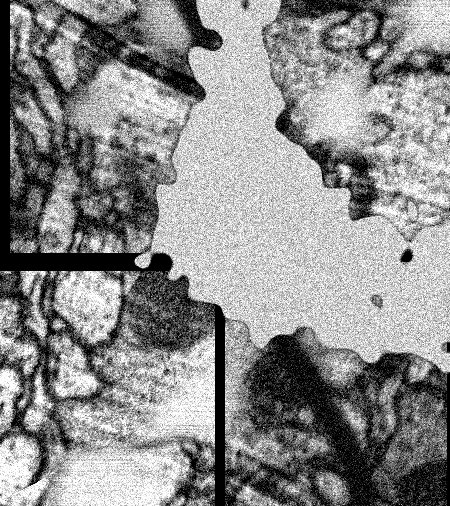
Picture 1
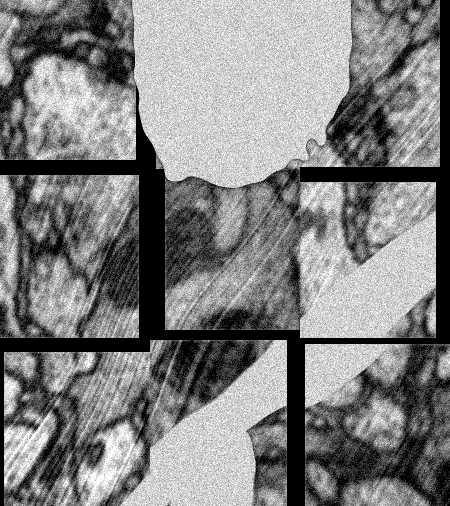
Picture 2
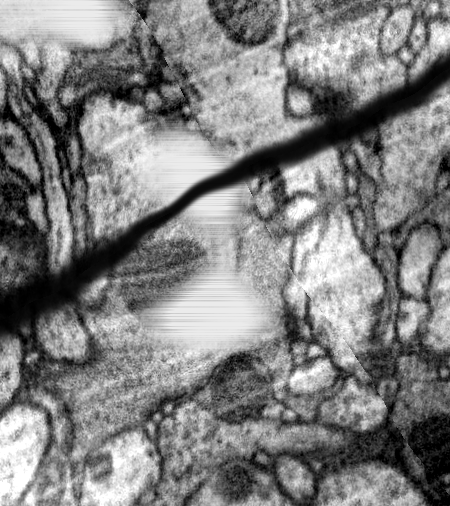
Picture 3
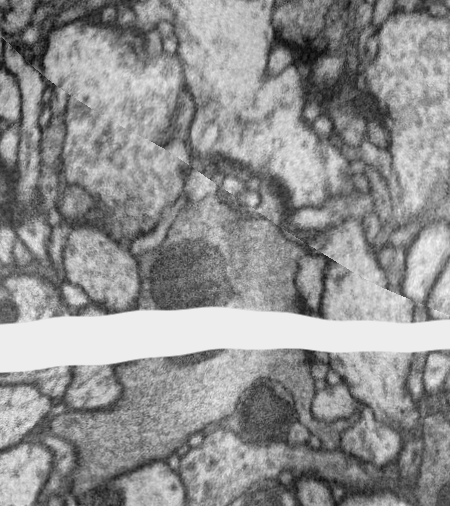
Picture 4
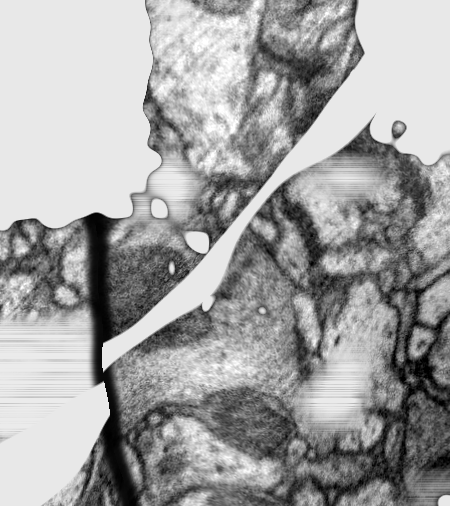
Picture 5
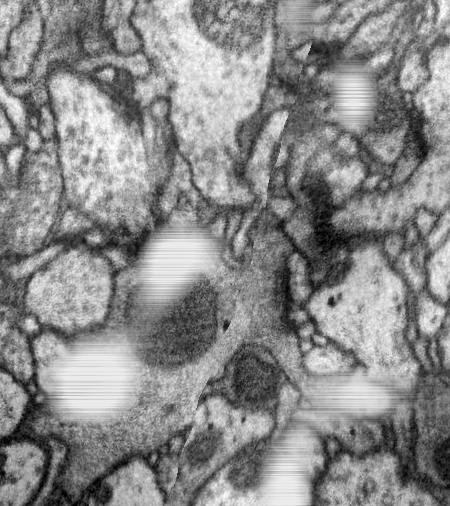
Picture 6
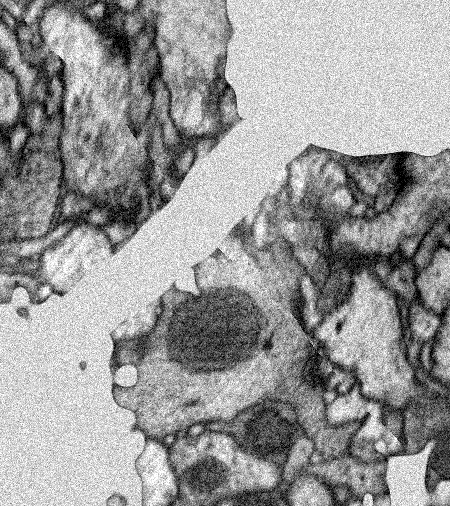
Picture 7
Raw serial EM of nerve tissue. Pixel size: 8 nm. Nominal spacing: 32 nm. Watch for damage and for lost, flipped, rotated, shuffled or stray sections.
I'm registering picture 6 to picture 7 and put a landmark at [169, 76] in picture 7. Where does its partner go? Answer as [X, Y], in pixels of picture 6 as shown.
[186, 147]

